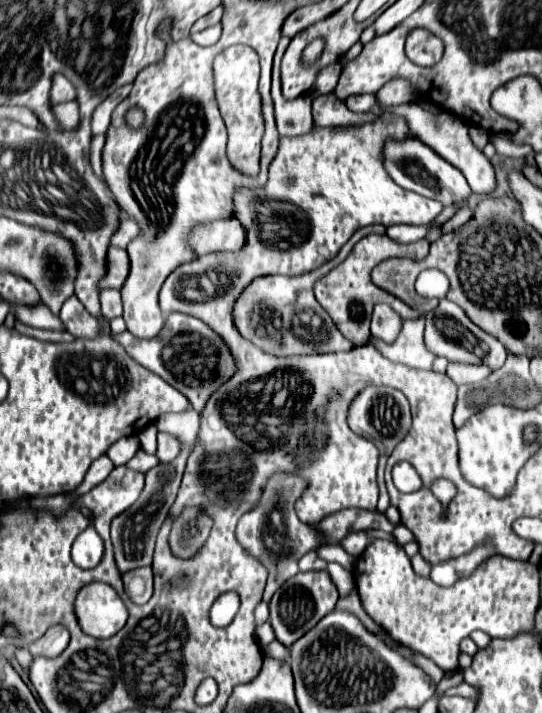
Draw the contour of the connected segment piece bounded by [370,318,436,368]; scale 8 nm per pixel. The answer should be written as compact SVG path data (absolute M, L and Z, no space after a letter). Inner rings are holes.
M424 318L406 320L402 334L399 334L394 343L386 344L374 337L371 337L370 341L392 362L406 364L412 368L432 368L436 354L426 350L422 332L424 332Z

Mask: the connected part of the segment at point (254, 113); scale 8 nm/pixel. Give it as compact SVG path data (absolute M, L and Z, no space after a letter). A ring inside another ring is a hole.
M230 46L220 56L216 56L214 78L216 78L216 100L228 128L228 158L238 170L254 176L258 174L260 142L264 136L262 98L258 92L260 82L258 54L248 46Z

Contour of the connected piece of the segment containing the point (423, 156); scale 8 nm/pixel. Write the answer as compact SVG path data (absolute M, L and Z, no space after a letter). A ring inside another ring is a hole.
M392 136L386 138L386 142L384 142L384 168L386 168L388 176L404 190L412 190L420 196L440 200L440 202L444 202L444 206L468 200L468 196L472 194L464 174L456 166L452 166L444 158L440 158L436 152L432 152L418 138L402 138L402 140L392 138Z

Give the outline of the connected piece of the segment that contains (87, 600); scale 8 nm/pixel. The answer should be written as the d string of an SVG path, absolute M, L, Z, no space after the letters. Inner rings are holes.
M92 582L76 598L76 616L86 634L112 638L126 624L128 610L112 586Z

